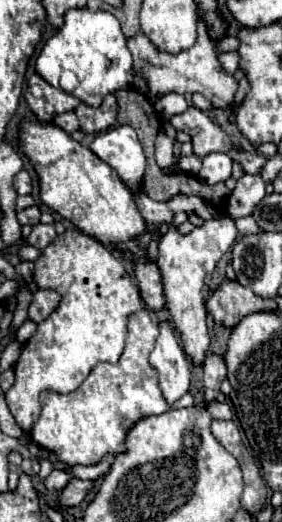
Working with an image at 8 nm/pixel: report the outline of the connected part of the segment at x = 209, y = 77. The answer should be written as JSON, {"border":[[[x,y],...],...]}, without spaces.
{"border":[[[198,16],[198,38],[196,38],[194,46],[176,54],[176,56],[166,54],[166,52],[158,52],[144,34],[130,38],[128,48],[134,58],[134,68],[140,70],[148,80],[148,98],[152,102],[156,102],[158,98],[162,98],[170,92],[182,94],[182,96],[190,96],[194,92],[200,92],[210,100],[210,104],[214,108],[226,108],[234,102],[234,92],[236,92],[238,84],[230,74],[224,74],[220,70],[216,50],[214,50],[214,40],[210,38],[208,26],[200,16]]]}

